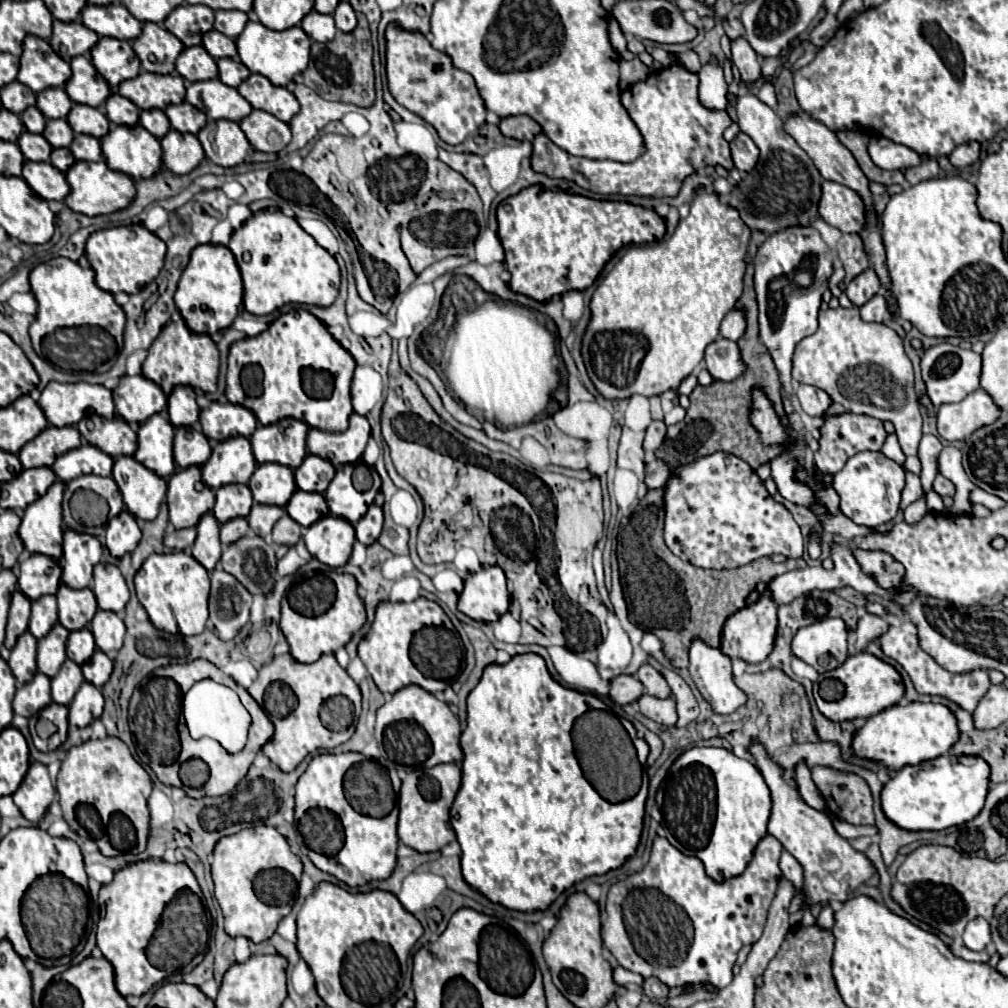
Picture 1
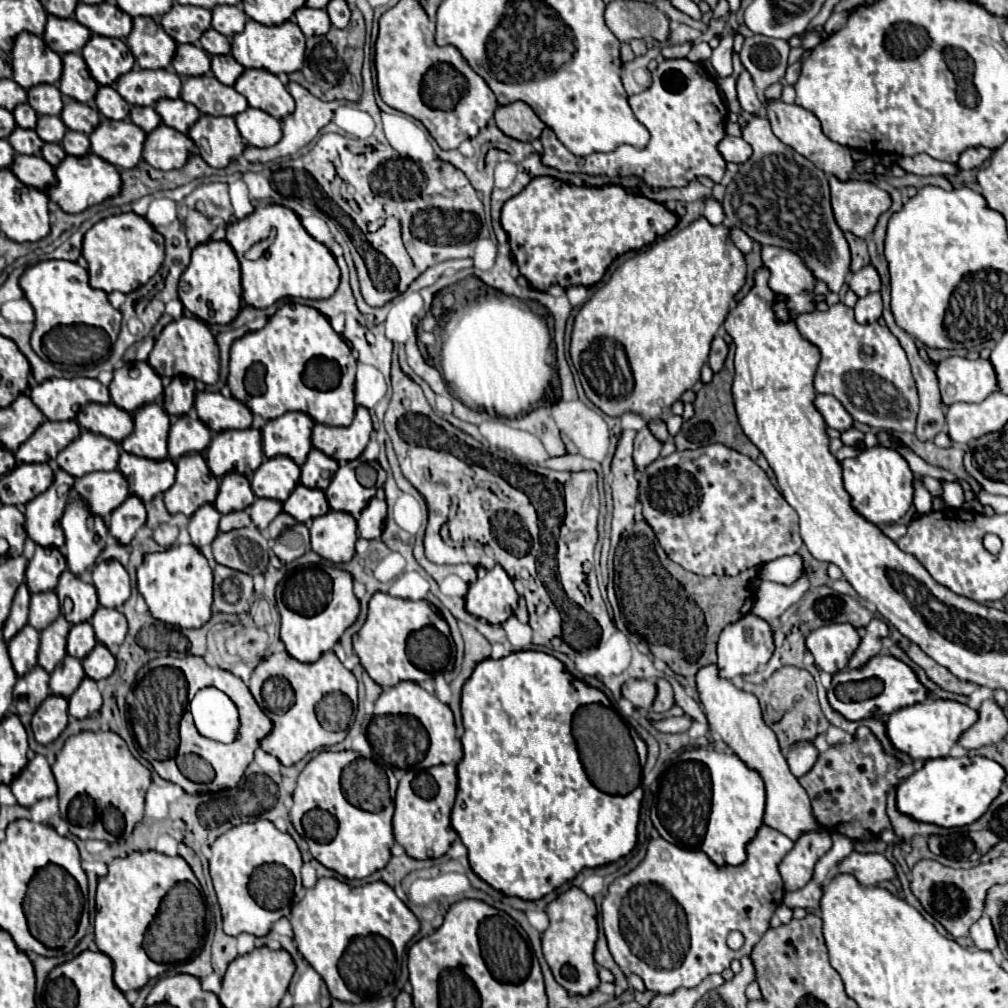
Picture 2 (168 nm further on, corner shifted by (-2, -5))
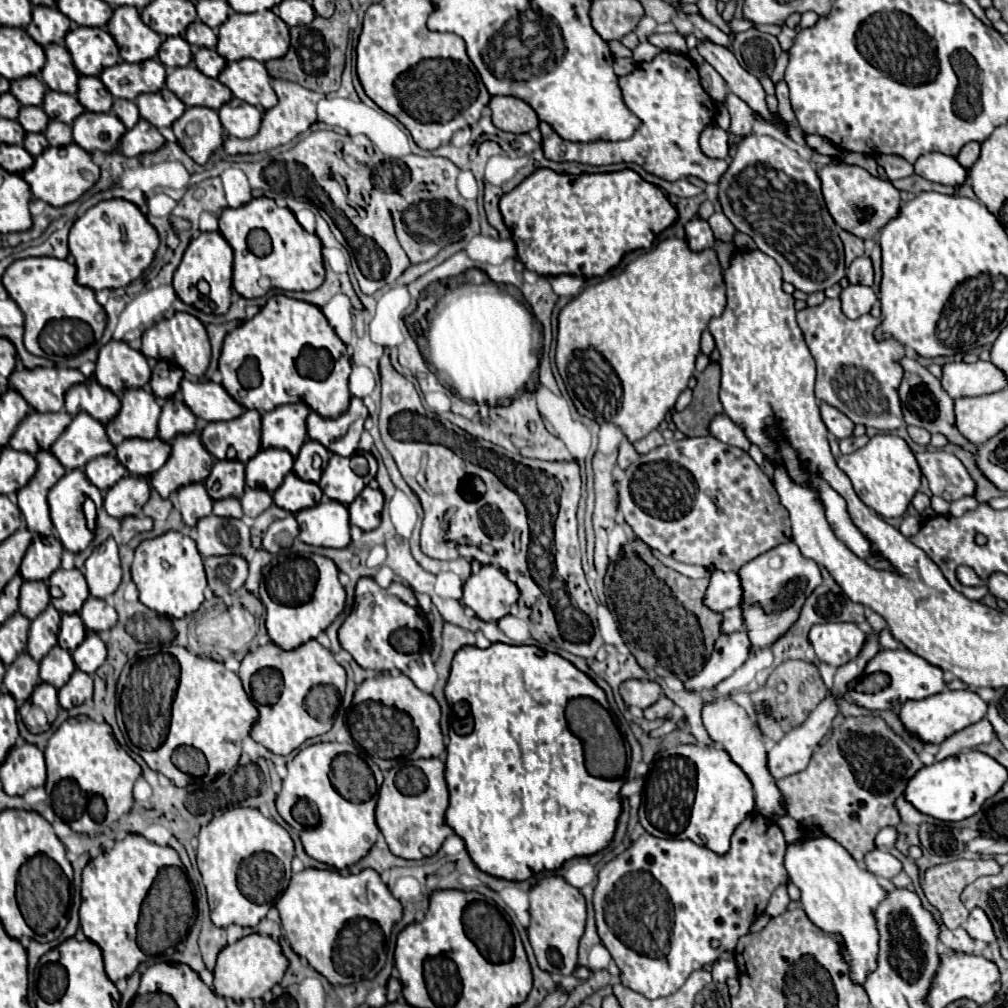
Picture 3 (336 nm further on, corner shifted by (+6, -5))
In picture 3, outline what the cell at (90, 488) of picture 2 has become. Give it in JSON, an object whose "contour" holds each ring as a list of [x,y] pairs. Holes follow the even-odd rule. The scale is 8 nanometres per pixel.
{"contour":[[[109,454],[109,456],[99,456],[99,458],[91,460],[85,466],[85,474],[93,486],[97,486],[101,492],[107,492],[111,486],[115,486],[129,472],[119,464],[119,460],[115,456]]]}

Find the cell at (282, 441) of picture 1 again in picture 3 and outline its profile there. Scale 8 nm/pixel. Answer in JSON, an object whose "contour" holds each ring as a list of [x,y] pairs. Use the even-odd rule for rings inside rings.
{"contour":[[[303,402],[277,406],[275,410],[261,414],[263,420],[261,446],[287,450],[295,458],[295,454],[299,454],[301,446],[307,440],[307,430],[305,430],[307,414],[309,406]]]}

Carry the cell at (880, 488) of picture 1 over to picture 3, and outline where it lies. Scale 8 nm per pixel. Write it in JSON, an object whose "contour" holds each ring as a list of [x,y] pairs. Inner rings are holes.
{"contour":[[[877,434],[853,454],[839,456],[837,466],[849,476],[861,502],[883,518],[903,516],[921,480],[921,470],[907,442],[889,434]]]}

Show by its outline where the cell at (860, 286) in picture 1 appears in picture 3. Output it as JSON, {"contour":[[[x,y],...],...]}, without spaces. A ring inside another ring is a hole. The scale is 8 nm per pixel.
{"contour":[[[861,256],[851,262],[851,266],[847,268],[847,280],[849,284],[873,286],[873,266],[869,256]]]}

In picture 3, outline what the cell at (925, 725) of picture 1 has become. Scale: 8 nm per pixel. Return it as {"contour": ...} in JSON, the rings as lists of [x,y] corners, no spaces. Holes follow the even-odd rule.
{"contour":[[[943,690],[939,694],[933,694],[923,700],[911,700],[905,702],[899,710],[899,718],[905,726],[905,730],[919,738],[921,744],[941,744],[951,734],[963,730],[969,724],[979,722],[987,712],[987,704],[971,690]]]}

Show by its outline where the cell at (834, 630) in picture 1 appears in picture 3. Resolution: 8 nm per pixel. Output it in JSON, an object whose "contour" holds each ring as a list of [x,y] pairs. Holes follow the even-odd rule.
{"contour":[[[825,622],[814,625],[809,632],[809,642],[817,658],[835,668],[853,660],[865,638],[867,636],[859,630],[859,626],[851,622]]]}

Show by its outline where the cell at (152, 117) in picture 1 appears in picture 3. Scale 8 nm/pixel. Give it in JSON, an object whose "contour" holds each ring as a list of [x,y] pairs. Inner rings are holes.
{"contour":[[[117,98],[117,100],[113,102],[111,112],[125,124],[127,130],[131,130],[131,126],[135,126],[135,122],[141,120],[139,108],[137,108],[135,102],[131,102],[131,100],[119,100],[119,98]]]}

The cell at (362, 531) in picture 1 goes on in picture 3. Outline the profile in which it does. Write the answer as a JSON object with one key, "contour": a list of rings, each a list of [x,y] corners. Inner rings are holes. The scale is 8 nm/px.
{"contour":[[[369,486],[361,492],[361,496],[349,506],[351,526],[359,526],[363,532],[375,530],[381,520],[383,510],[383,494],[381,490],[371,490]]]}

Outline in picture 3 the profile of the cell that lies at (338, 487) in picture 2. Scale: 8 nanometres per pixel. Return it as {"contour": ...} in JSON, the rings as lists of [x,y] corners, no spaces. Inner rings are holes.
{"contour":[[[333,454],[329,458],[327,468],[321,474],[319,488],[323,490],[323,494],[327,498],[347,506],[361,494],[361,490],[369,484],[369,480],[371,480],[371,476],[361,478],[349,468],[349,458]]]}

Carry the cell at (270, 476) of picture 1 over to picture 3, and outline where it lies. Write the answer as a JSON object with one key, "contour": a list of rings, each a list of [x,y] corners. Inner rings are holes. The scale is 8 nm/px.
{"contour":[[[279,448],[261,450],[245,466],[247,486],[265,488],[267,492],[273,494],[283,484],[283,478],[291,470],[293,470],[293,456],[287,450]]]}

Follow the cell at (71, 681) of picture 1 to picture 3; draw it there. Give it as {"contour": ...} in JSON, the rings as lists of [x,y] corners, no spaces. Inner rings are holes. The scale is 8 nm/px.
{"contour":[[[55,646],[41,662],[39,662],[39,678],[51,686],[55,686],[57,690],[67,684],[67,678],[71,678],[71,674],[75,672],[75,662],[71,658],[71,654],[59,646]]]}

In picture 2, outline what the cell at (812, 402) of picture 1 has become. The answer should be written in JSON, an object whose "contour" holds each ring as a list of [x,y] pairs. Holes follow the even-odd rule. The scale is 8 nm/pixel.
{"contour":[[[817,394],[815,406],[821,412],[821,416],[825,418],[825,422],[827,422],[829,428],[845,432],[845,430],[849,430],[853,426],[851,414],[841,406],[841,402],[837,398],[831,398],[827,394]]]}

